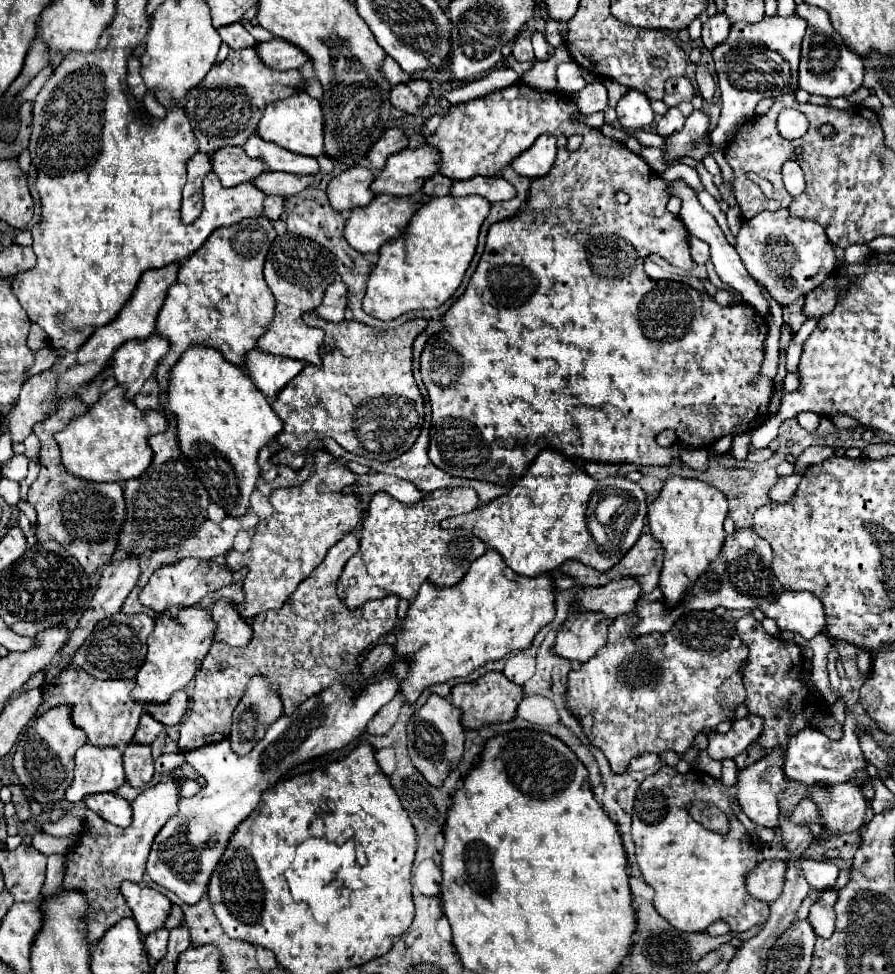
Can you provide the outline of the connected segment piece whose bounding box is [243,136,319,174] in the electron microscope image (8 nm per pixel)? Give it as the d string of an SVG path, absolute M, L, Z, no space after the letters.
M251 136L247 144L243 146L243 150L251 158L261 158L267 164L267 168L275 172L291 172L291 174L317 174L319 172L319 164L315 158L287 152L285 148L273 142L261 140L259 136Z

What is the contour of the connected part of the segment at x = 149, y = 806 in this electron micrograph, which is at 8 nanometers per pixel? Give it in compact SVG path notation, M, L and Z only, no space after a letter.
M167 778L165 782L159 782L143 790L133 800L133 820L131 826L127 828L113 826L103 818L99 818L95 812L85 810L87 832L83 832L83 836L77 842L77 848L69 852L65 858L63 888L79 888L89 896L89 924L87 924L89 944L95 944L105 934L105 930L109 930L119 920L131 916L131 910L119 892L119 886L123 880L141 882L145 872L147 852L151 850L153 838L163 828L163 824L171 816L175 816L179 798L181 796L177 778Z

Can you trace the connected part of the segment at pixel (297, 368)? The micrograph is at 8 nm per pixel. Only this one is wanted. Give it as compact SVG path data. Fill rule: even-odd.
M261 350L247 352L245 362L247 362L245 368L251 380L269 400L275 400L277 392L305 368L305 362L283 358L283 356L273 356Z

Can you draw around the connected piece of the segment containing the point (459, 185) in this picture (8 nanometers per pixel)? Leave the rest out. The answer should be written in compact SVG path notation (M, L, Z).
M475 176L465 182L453 182L451 196L469 196L477 194L487 198L489 202L511 200L515 196L515 188L501 176Z

